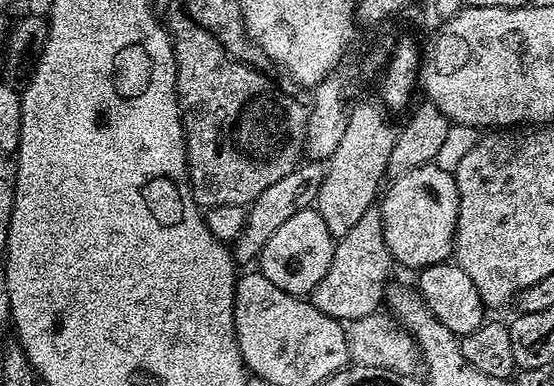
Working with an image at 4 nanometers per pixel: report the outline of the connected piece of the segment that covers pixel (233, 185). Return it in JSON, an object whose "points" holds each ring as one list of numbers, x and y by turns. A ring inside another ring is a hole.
{"points":[[177,21,177,34,172,39,177,64,177,105,181,109,181,127,185,130,185,159,189,163,193,197,202,207,248,206,271,183,283,179,283,175,299,164,297,153,289,149,289,137,281,126,285,121,285,101,280,91,260,73,260,68,231,59,215,35,205,37,189,21]]}

